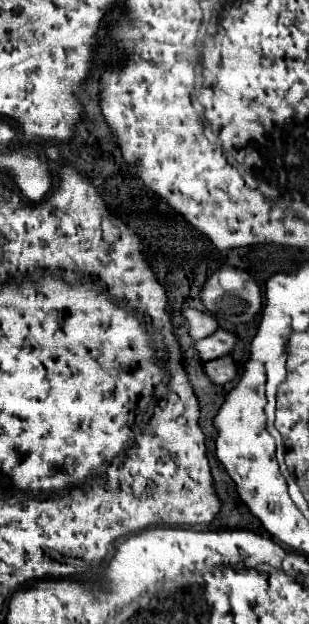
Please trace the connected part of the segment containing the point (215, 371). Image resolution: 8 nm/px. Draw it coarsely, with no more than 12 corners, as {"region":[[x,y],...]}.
{"region":[[230,355],[204,363],[204,373],[216,385],[236,377]]}

